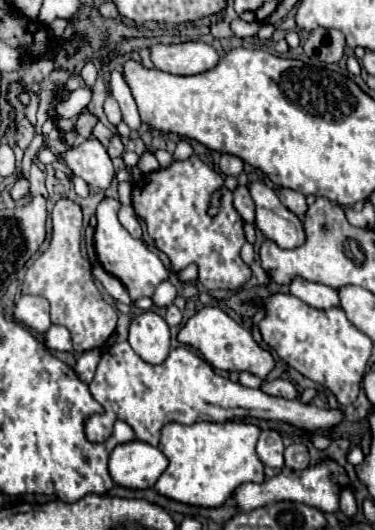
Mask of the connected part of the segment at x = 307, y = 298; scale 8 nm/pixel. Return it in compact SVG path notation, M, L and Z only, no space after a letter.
M297 277L297 279L293 279L289 289L295 297L299 297L303 303L307 303L315 309L339 307L339 293L335 289L327 287L327 285L311 283L311 281L305 281L305 279Z

